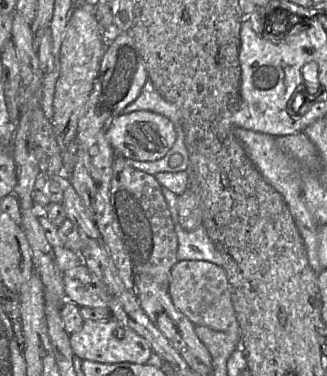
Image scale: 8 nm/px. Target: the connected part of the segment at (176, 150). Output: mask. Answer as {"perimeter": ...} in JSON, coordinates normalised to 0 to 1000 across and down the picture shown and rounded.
{"perimeter":[[[554,314],[538,343],[538,372],[514,407],[474,428],[382,423],[391,439],[474,471],[486,457],[560,457],[575,449],[578,412],[566,380],[566,354]]]}

